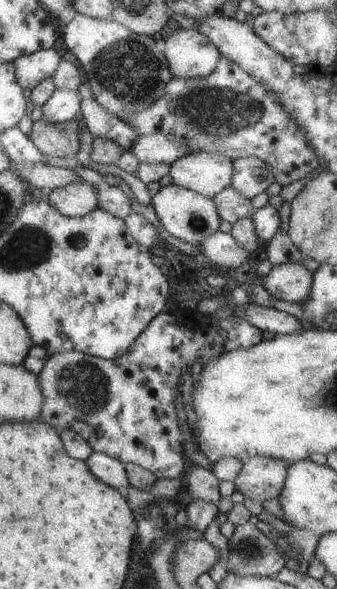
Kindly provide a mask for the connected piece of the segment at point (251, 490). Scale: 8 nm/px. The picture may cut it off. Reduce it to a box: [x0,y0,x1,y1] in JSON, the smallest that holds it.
[234,456,289,501]

